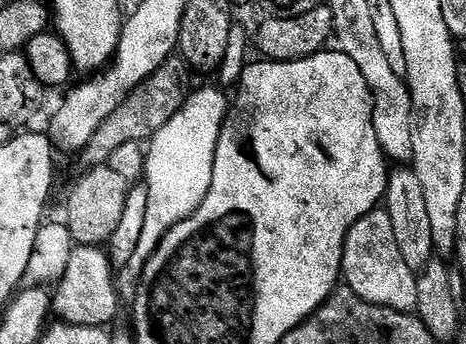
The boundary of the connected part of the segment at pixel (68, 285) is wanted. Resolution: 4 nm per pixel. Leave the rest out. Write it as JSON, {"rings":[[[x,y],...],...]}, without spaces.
{"rings":[[[74,246],[69,253],[69,260],[65,266],[65,272],[56,280],[55,288],[51,295],[51,307],[58,320],[84,327],[108,328],[109,322],[117,315],[117,283],[113,280],[115,270],[109,259],[108,250],[101,247]]]}

